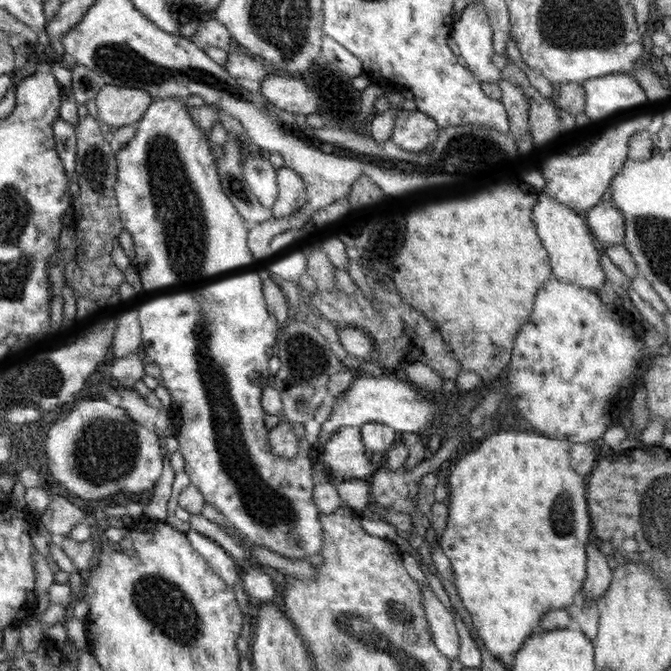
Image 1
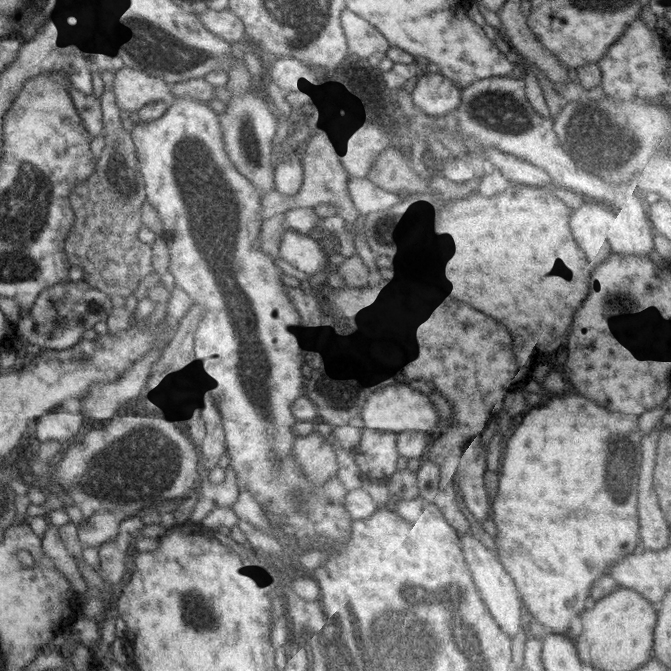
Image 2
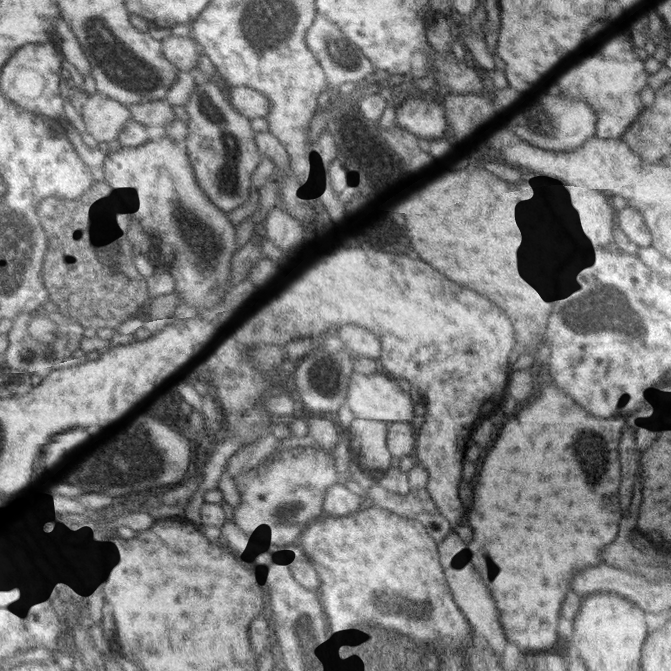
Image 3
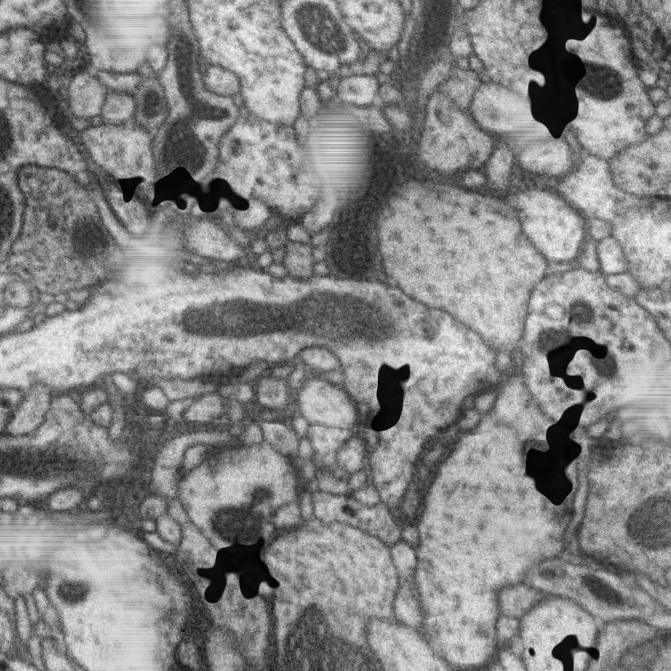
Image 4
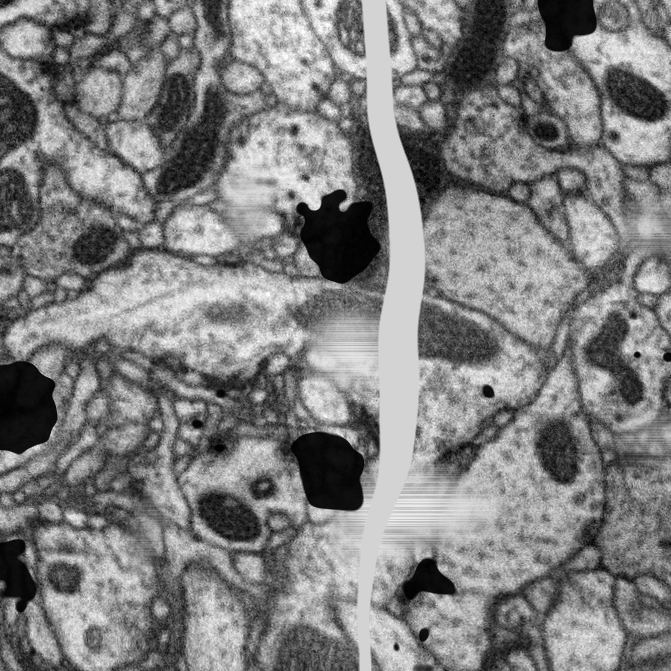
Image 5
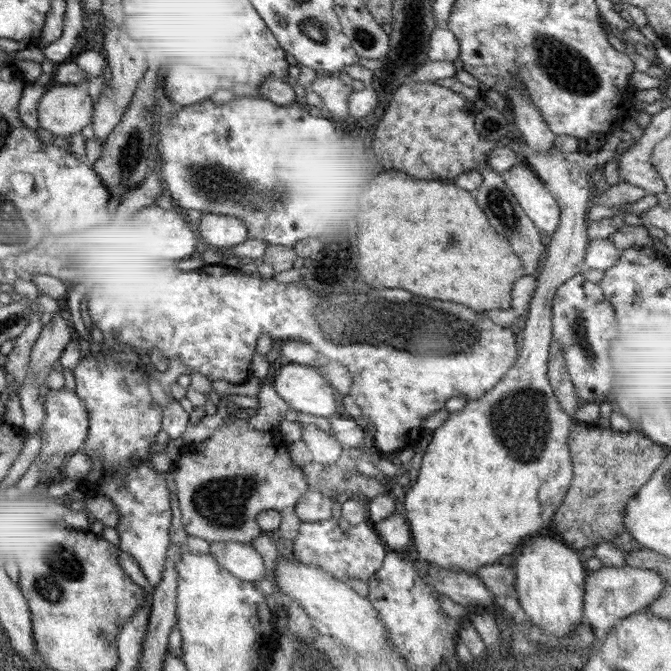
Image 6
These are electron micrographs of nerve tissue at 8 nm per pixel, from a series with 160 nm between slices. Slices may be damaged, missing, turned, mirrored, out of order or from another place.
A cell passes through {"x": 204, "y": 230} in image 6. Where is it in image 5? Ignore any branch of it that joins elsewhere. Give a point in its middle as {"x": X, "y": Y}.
{"x": 262, "y": 223}

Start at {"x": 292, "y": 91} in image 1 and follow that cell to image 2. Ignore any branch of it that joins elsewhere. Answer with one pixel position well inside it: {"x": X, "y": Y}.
{"x": 291, "y": 76}

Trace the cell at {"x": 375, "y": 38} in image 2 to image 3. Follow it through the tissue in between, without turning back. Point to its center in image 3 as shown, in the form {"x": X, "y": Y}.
{"x": 344, "y": 62}

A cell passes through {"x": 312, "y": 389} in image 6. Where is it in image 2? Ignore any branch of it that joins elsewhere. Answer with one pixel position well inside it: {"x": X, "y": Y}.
{"x": 398, "y": 409}

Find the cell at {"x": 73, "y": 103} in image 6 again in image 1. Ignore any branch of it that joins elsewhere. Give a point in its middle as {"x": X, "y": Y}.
{"x": 119, "y": 106}

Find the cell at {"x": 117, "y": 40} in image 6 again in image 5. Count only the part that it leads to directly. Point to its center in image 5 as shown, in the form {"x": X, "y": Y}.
{"x": 142, "y": 85}

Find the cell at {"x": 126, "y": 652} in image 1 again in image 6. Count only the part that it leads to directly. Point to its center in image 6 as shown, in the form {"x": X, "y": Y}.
{"x": 79, "y": 599}

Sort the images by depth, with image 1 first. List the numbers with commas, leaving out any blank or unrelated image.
1, 2, 3, 4, 5, 6

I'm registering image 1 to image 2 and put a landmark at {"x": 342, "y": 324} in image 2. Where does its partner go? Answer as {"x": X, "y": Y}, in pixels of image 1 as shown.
{"x": 298, "y": 312}

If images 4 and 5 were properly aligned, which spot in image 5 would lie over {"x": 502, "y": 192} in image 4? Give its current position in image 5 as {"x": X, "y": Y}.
{"x": 551, "y": 207}

